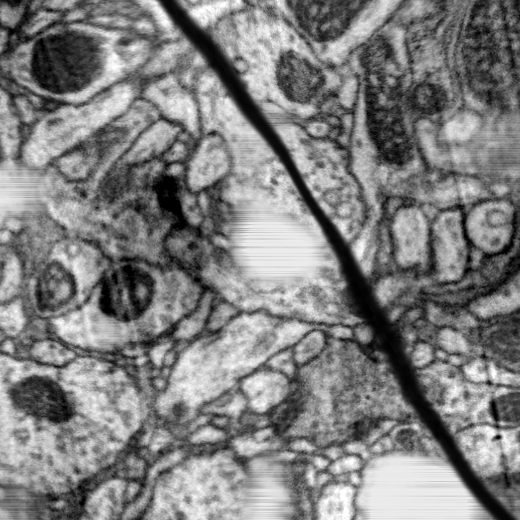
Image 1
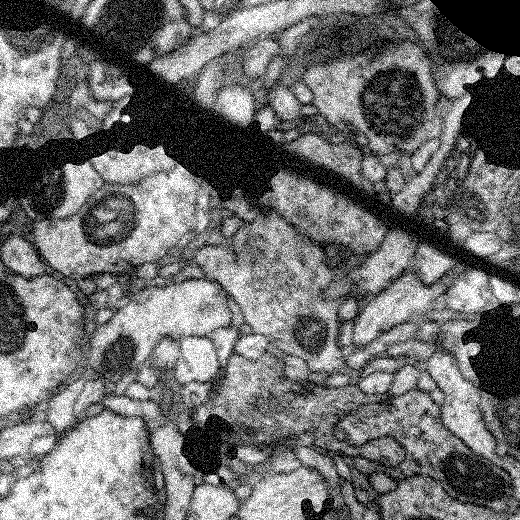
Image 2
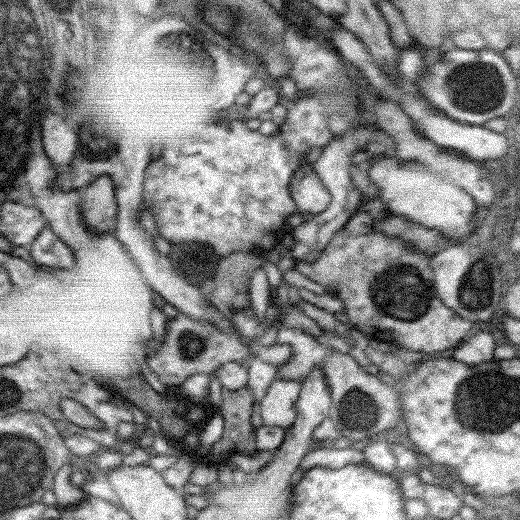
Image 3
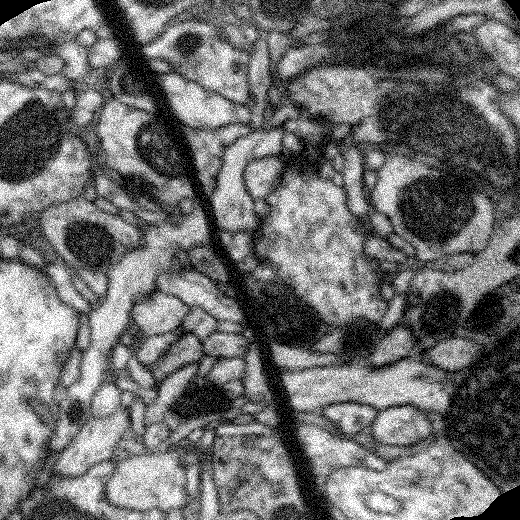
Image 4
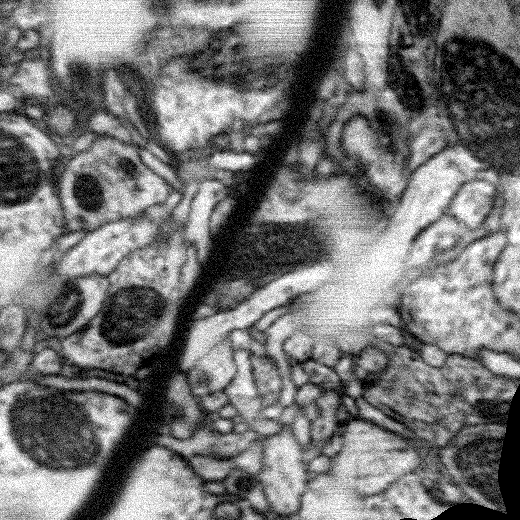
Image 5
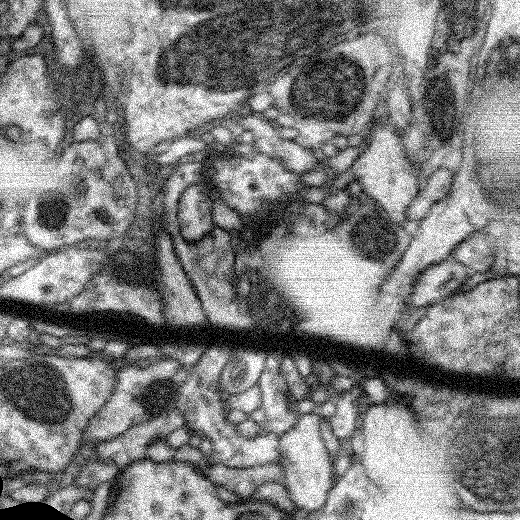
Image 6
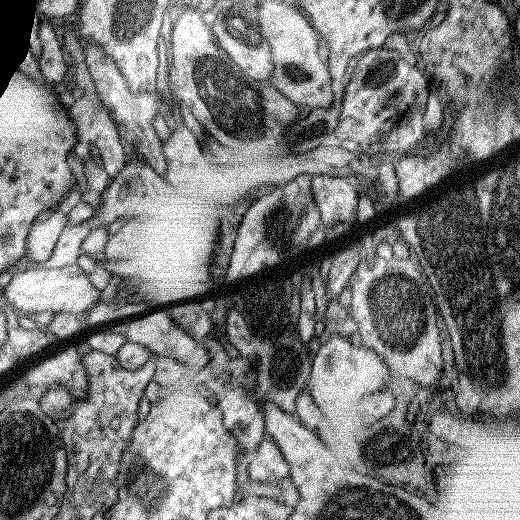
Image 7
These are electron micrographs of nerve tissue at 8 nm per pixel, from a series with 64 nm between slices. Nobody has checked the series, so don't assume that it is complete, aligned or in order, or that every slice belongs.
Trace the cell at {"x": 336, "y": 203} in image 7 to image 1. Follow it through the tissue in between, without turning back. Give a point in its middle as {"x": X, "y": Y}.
{"x": 210, "y": 164}

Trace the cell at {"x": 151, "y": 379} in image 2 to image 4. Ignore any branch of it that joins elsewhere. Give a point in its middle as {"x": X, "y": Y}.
{"x": 97, "y": 284}

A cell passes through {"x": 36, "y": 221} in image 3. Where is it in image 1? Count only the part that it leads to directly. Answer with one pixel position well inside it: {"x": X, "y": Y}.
{"x": 490, "y": 227}

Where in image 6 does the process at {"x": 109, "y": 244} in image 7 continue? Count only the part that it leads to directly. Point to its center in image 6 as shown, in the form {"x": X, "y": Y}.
{"x": 249, "y": 401}

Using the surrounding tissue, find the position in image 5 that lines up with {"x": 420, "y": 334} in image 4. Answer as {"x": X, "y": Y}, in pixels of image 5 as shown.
{"x": 399, "y": 154}

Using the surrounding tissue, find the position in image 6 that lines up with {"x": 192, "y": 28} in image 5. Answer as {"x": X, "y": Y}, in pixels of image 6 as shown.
{"x": 177, "y": 25}

